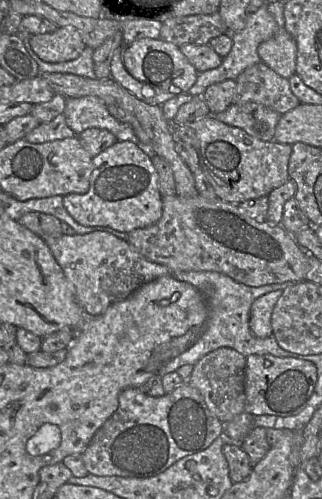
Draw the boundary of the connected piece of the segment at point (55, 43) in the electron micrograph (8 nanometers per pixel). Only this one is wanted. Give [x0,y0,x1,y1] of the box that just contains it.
[29,26,86,63]

